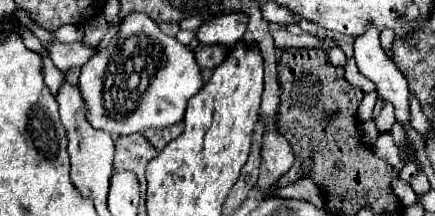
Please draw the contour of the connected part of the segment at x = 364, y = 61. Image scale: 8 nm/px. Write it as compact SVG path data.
M367 27L363 35L355 37L355 61L359 73L377 85L379 97L395 105L397 121L409 123L407 79L383 51L379 31L375 31L375 27Z

